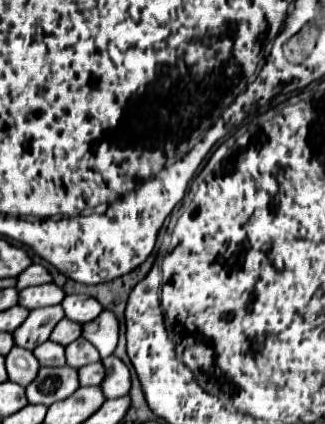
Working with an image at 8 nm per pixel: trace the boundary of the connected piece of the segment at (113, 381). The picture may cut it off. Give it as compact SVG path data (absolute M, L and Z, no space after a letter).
M109 355L107 359L101 359L101 363L107 371L107 375L101 383L105 399L115 399L115 397L127 395L127 391L131 387L131 375L129 375L127 365L115 355Z

